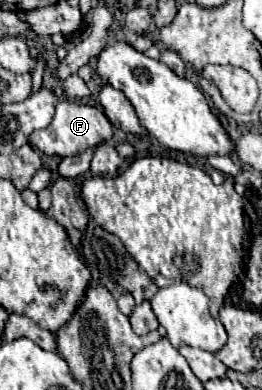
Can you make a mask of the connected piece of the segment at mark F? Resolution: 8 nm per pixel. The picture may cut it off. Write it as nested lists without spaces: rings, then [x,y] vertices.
[[[62,100],[56,104],[56,114],[44,130],[36,130],[30,134],[30,146],[38,148],[46,156],[74,156],[90,146],[98,146],[112,138],[112,124],[104,116],[102,110],[94,106],[86,106],[72,100]]]

